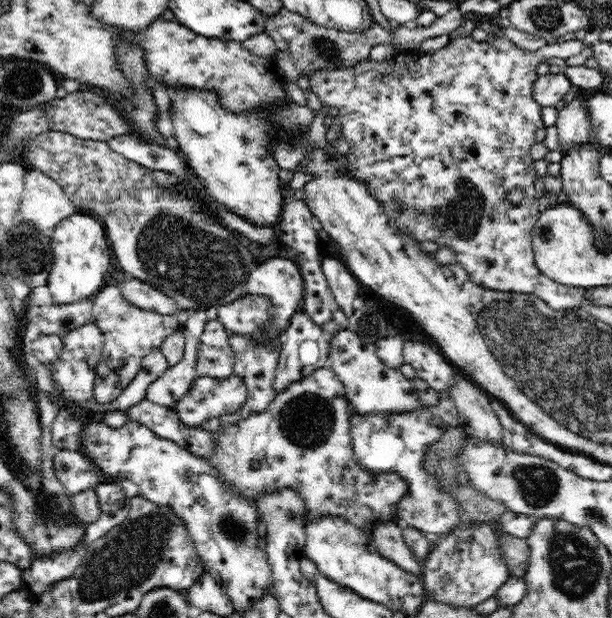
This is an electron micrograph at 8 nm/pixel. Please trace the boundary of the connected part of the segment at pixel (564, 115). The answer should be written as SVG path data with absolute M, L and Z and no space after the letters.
M576 90L574 100L562 107L557 114L556 128L561 152L569 152L579 144L590 144L588 111L585 105L588 93Z

